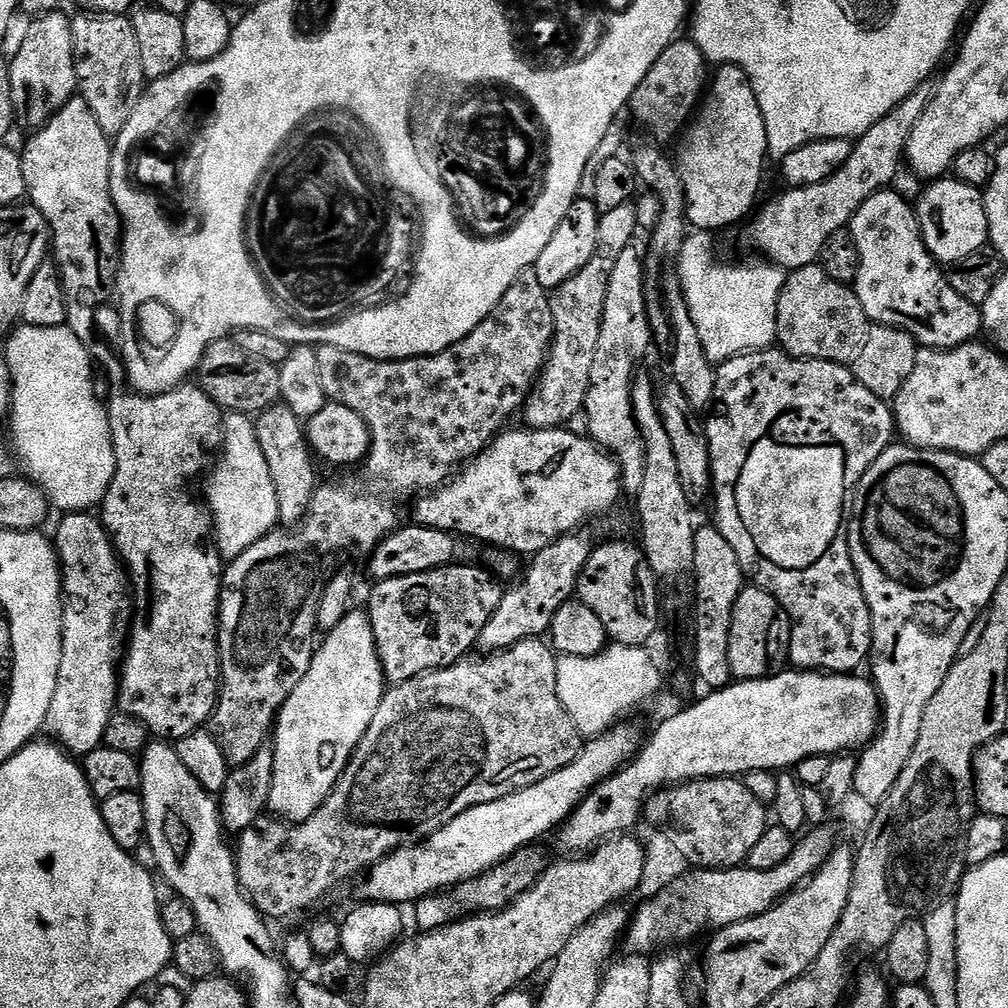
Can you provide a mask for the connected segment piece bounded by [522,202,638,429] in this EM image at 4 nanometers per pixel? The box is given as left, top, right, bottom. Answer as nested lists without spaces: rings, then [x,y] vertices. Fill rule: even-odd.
[[[629,202],[618,206],[615,210],[603,213],[598,222],[598,246],[594,250],[594,258],[574,274],[574,278],[566,278],[562,286],[551,289],[548,301],[554,318],[554,334],[552,335],[552,349],[548,352],[548,361],[535,385],[528,394],[527,401],[522,409],[522,417],[529,429],[558,428],[564,426],[575,412],[583,409],[584,399],[590,386],[590,370],[594,370],[594,354],[598,350],[598,334],[602,330],[602,310],[606,306],[606,286],[610,286],[610,274],[618,262],[622,250],[630,246],[637,239],[636,205]]]

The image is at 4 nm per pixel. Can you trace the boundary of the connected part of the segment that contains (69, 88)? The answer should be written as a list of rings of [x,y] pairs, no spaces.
[[[57,10],[54,12],[47,12],[44,16],[35,17],[31,21],[32,25],[28,28],[28,33],[24,36],[24,41],[20,44],[20,49],[16,52],[16,57],[11,57],[10,60],[10,86],[12,87],[12,97],[14,98],[14,110],[16,111],[16,119],[19,127],[28,128],[27,130],[35,130],[43,128],[44,123],[54,115],[68,100],[77,95],[78,89],[76,87],[76,71],[74,70],[74,46],[72,45],[72,21],[63,11]]]

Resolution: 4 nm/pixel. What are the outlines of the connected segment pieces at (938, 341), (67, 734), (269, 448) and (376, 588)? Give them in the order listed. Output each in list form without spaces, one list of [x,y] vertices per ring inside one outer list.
[[[892,191],[875,192],[870,198],[866,198],[850,225],[860,259],[854,291],[858,302],[862,302],[862,310],[866,310],[873,325],[889,324],[892,328],[909,332],[920,348],[947,350],[973,343],[982,332],[981,309],[966,302],[966,298],[962,298],[962,294],[958,294],[958,290],[950,286],[945,269],[932,257],[922,238],[920,219],[916,216],[915,207]]]
[[[91,511],[70,512],[61,515],[59,519],[60,525],[56,528],[54,543],[56,555],[60,557],[64,593],[62,666],[58,666],[58,686],[54,690],[54,698],[50,698],[50,710],[46,710],[42,732],[65,752],[73,757],[83,758],[103,745],[106,722],[110,722],[117,707],[118,665],[126,648],[134,601],[130,595],[128,573],[120,557],[116,555],[116,547],[112,545],[112,539],[108,536],[107,528],[101,524],[99,515]]]
[[[277,402],[265,412],[259,413],[254,423],[258,446],[262,446],[262,454],[266,454],[266,466],[270,466],[270,478],[278,494],[279,523],[285,528],[292,528],[308,512],[312,496],[318,487],[317,461],[308,446],[305,425],[301,417],[296,416],[294,410],[287,408],[283,402]]]
[[[453,562],[446,568],[426,570],[422,574],[406,574],[371,585],[373,588],[368,596],[366,611],[374,630],[376,653],[384,671],[384,679],[389,685],[413,680],[415,676],[432,672],[435,668],[449,668],[479,645],[482,630],[486,630],[486,622],[490,622],[490,614],[500,608],[505,589],[500,588],[501,581],[495,575],[492,577],[480,568],[467,568],[460,563]]]

